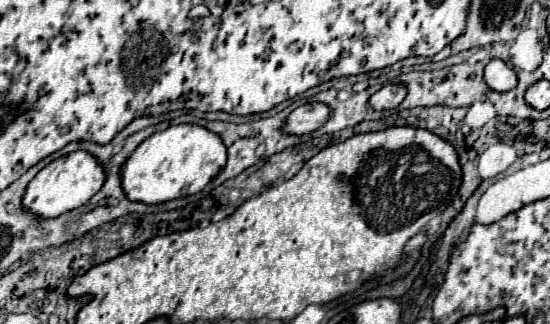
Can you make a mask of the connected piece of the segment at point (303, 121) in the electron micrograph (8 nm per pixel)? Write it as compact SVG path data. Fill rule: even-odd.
M306 103L306 105L300 105L298 109L294 109L286 117L282 131L288 135L308 135L308 133L320 129L324 125L324 121L328 121L328 105Z

